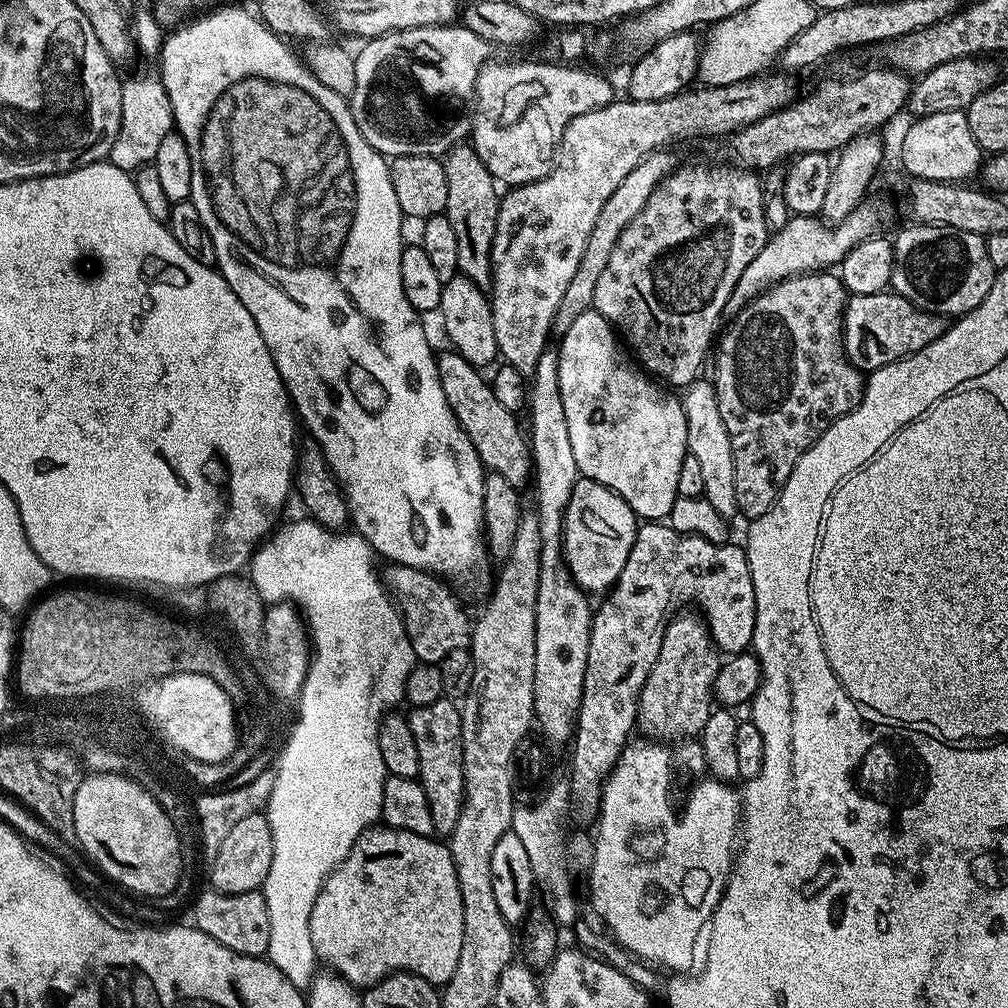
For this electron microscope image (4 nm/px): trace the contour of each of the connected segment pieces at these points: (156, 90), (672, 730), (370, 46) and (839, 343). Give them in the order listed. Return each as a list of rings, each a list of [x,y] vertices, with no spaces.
[[[153,65],[142,67],[140,72],[122,82],[122,126],[119,127],[118,138],[115,139],[108,159],[109,163],[129,174],[155,161],[163,139],[174,128],[169,95],[166,94],[165,84],[159,73]]]
[[[692,612],[673,615],[664,625],[658,658],[640,691],[639,731],[660,742],[699,737],[706,726],[706,718],[714,711],[714,685],[722,656],[712,641],[703,615]]]
[[[441,26],[439,28],[411,28],[401,32],[391,32],[385,36],[376,36],[373,40],[367,41],[363,47],[361,52],[355,53],[354,90],[350,97],[350,107],[352,117],[362,134],[362,138],[366,138],[366,142],[370,146],[374,146],[376,152],[385,158],[405,156],[406,154],[422,154],[423,156],[443,158],[447,156],[451,148],[455,148],[456,145],[465,143],[469,139],[476,106],[478,74],[490,60],[490,56],[488,56],[490,45],[487,40],[478,38],[478,34],[474,34],[469,28],[463,26]]]
[[[821,270],[819,272],[809,272],[803,276],[792,276],[788,280],[781,280],[779,284],[773,284],[762,293],[755,296],[744,308],[731,317],[728,329],[719,337],[714,348],[714,360],[716,356],[716,369],[710,373],[710,379],[716,390],[718,398],[718,414],[722,414],[722,422],[726,422],[726,430],[730,434],[730,450],[734,454],[734,486],[736,487],[736,507],[739,515],[748,516],[749,521],[757,520],[766,510],[774,506],[778,498],[780,488],[790,478],[798,458],[806,454],[806,450],[827,430],[838,417],[844,416],[847,412],[855,408],[860,396],[864,392],[866,383],[865,377],[860,369],[854,367],[849,360],[844,357],[844,305],[846,303],[846,293],[844,283],[840,281],[839,275],[832,270]]]

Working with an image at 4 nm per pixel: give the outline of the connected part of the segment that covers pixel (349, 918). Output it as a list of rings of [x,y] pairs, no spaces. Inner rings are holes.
[[[387,826],[367,828],[354,842],[346,859],[339,861],[336,867],[329,871],[326,882],[310,910],[310,942],[313,943],[313,952],[317,961],[325,969],[331,970],[335,975],[341,976],[346,983],[360,990],[371,988],[383,976],[389,976],[392,972],[412,972],[431,984],[437,986],[447,984],[454,970],[458,970],[458,958],[462,954],[462,890],[458,890],[458,874],[454,870],[451,847],[439,839],[419,836],[401,828]]]

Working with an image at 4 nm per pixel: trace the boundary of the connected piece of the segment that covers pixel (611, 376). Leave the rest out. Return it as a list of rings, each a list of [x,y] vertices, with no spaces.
[[[595,310],[583,312],[574,318],[570,330],[559,337],[558,351],[558,387],[562,390],[570,446],[574,450],[574,462],[578,462],[581,477],[598,482],[618,494],[641,521],[663,521],[676,501],[678,470],[682,470],[682,458],[688,455],[686,414],[681,397],[665,390],[644,371],[626,351],[616,329]]]

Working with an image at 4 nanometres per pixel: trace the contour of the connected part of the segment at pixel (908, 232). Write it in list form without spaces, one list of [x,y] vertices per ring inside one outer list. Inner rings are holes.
[[[937,224],[909,225],[894,236],[891,291],[936,316],[959,318],[973,312],[990,294],[998,271],[986,254],[985,237]]]

